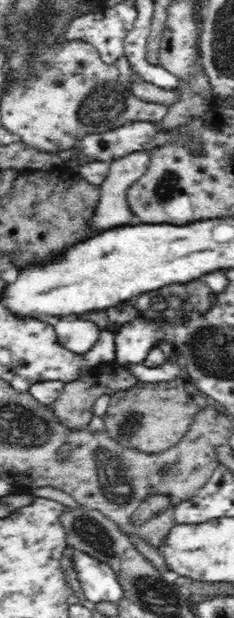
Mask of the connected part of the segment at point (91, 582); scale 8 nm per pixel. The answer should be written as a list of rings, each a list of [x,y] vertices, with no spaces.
[[[75,552],[73,562],[84,596],[90,602],[117,602],[124,596],[113,568],[84,552]]]

